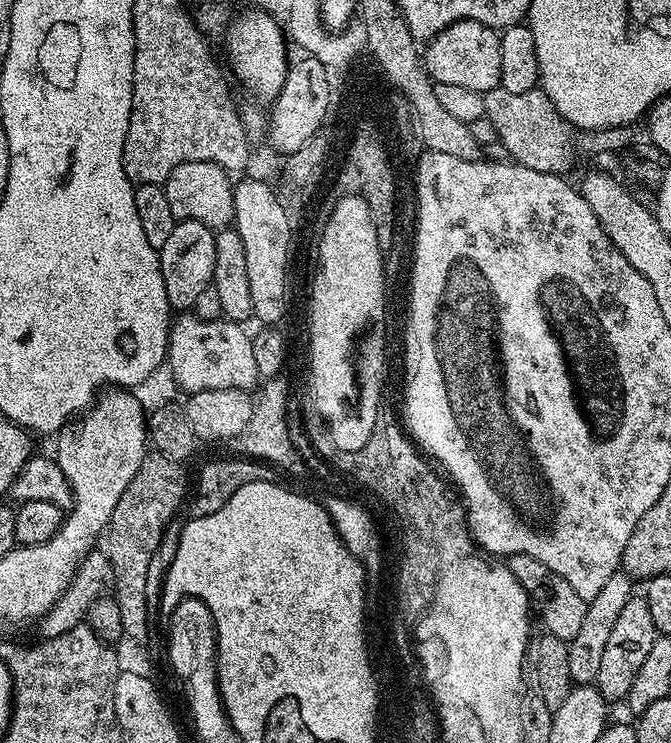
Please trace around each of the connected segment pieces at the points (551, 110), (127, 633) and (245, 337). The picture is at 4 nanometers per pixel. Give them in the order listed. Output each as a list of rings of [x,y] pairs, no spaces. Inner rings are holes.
[[[501,87],[484,93],[484,115],[494,124],[499,147],[504,147],[515,163],[539,172],[567,173],[567,168],[572,164],[572,151],[576,148],[575,142],[572,141],[574,128],[558,114],[552,99],[539,87],[532,88],[526,94],[510,94],[510,90]]]
[[[153,451],[145,456],[142,466],[138,466],[138,474],[130,478],[130,486],[122,490],[122,498],[118,498],[118,506],[114,506],[114,514],[108,519],[106,529],[106,551],[112,567],[112,584],[116,588],[114,599],[122,618],[122,634],[118,641],[118,648],[121,649],[116,652],[116,661],[121,672],[138,674],[141,678],[157,675],[151,654],[144,652],[144,647],[152,640],[152,632],[148,629],[150,617],[146,604],[146,574],[164,531],[169,523],[177,519],[176,511],[184,495],[186,500],[190,492],[190,482],[188,486],[188,480],[180,468],[183,467],[177,461],[166,458],[161,452]]]
[[[180,314],[171,321],[168,338],[168,355],[166,368],[172,371],[172,380],[184,391],[184,394],[201,392],[202,390],[228,390],[238,388],[243,392],[261,383],[258,365],[254,362],[254,346],[252,336],[244,333],[245,325],[235,320],[221,318],[219,320],[203,320],[195,314]]]

